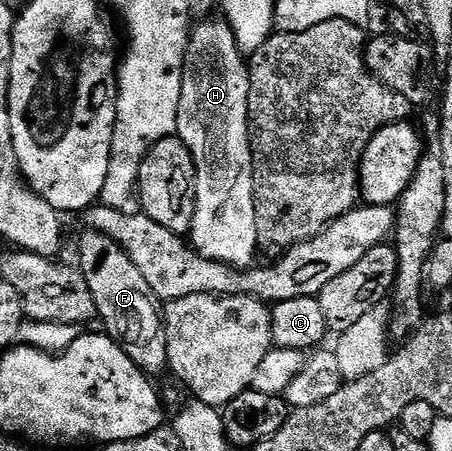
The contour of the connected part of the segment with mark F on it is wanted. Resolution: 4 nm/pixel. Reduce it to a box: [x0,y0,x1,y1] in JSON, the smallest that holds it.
[78,231,169,375]

